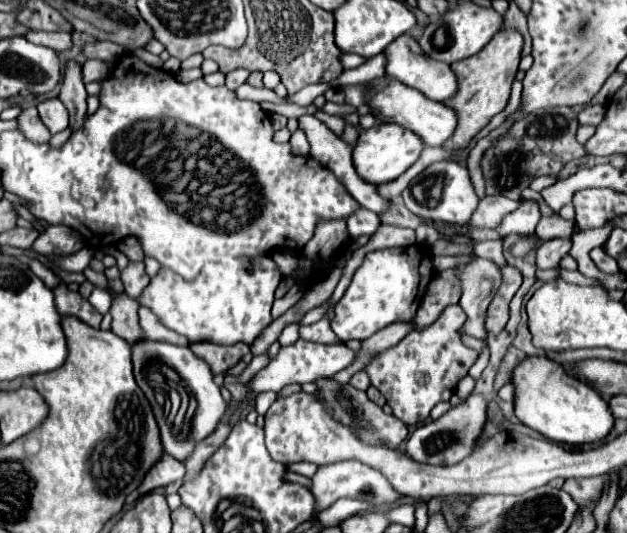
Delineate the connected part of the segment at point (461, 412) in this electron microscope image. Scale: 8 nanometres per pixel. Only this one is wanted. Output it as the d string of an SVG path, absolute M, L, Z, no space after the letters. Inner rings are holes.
M470 395L466 403L452 407L438 421L430 421L418 427L406 441L406 455L418 463L454 465L472 453L472 447L476 445L476 439L482 433L484 421L486 421L486 399L482 395Z

